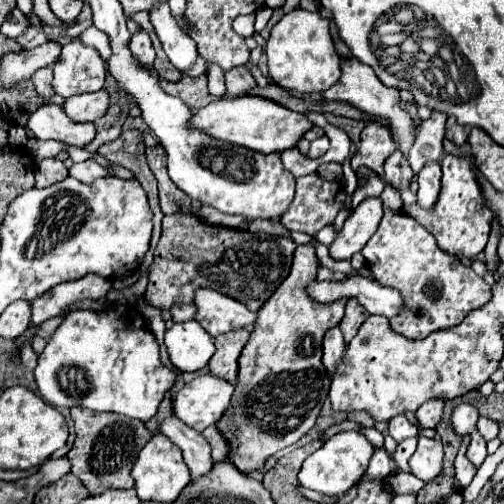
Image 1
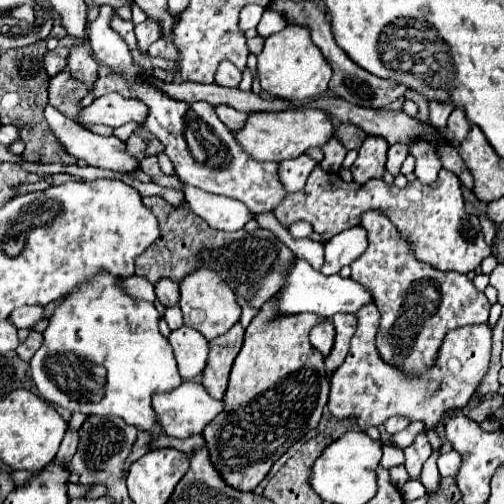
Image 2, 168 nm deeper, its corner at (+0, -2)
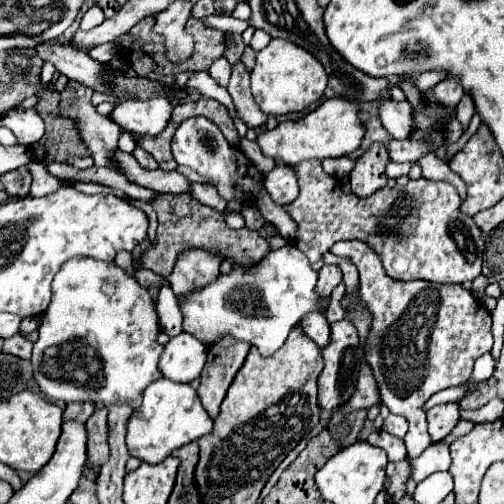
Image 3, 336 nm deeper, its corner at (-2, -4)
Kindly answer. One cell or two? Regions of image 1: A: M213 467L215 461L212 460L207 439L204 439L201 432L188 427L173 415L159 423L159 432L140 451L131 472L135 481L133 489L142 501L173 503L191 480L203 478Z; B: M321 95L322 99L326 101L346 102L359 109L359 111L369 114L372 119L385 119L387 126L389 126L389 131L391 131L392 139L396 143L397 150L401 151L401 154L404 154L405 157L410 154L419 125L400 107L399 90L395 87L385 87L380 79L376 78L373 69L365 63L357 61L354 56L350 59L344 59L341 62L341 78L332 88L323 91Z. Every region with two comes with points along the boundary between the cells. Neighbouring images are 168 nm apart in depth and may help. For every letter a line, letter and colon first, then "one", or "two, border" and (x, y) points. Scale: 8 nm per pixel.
A: two, border (158, 432), (169, 438), (181, 451), (191, 479)
B: one

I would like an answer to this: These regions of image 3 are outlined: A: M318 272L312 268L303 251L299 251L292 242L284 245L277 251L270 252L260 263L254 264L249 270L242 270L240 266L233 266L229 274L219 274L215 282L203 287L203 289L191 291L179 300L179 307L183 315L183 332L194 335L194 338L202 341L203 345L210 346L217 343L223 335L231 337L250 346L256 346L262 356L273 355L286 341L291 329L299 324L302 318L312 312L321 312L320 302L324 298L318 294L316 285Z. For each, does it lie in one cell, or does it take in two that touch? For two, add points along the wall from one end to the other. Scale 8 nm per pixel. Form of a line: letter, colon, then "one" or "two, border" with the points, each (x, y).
A: one

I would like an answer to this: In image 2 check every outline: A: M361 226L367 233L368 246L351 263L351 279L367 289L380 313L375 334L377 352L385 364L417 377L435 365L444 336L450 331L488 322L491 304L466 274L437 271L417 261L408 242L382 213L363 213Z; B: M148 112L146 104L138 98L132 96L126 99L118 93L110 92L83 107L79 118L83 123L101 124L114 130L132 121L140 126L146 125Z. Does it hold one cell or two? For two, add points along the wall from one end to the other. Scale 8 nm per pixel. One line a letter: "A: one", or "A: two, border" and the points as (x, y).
A: one
B: one

